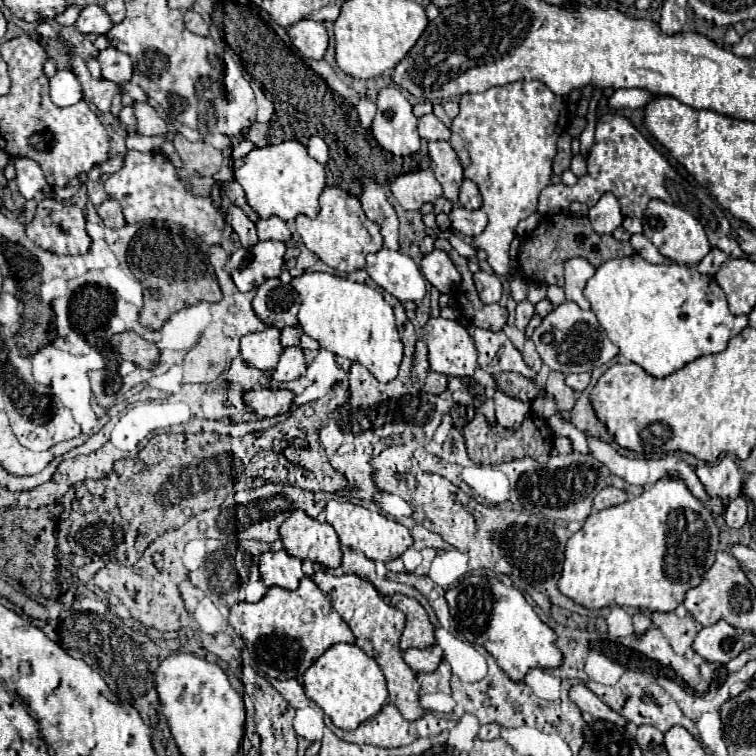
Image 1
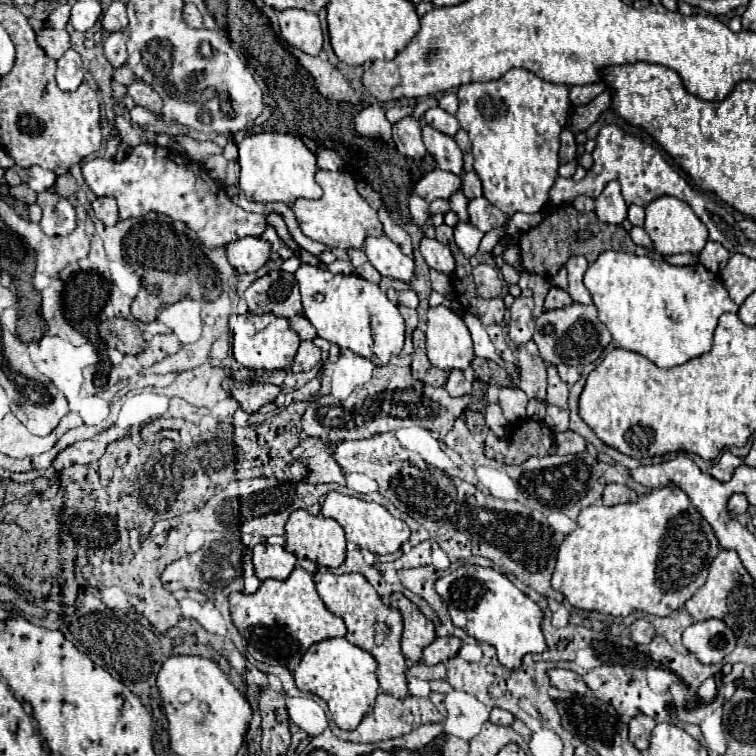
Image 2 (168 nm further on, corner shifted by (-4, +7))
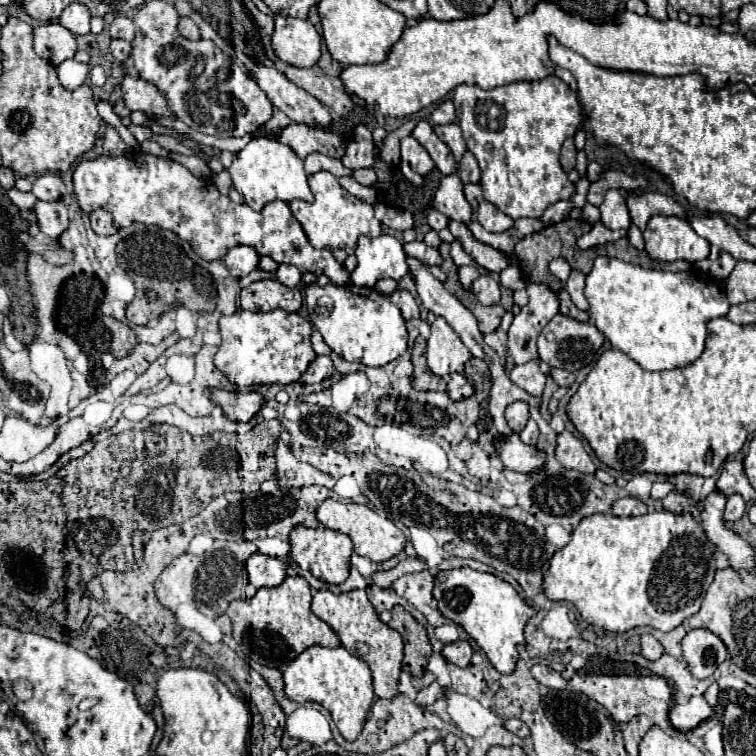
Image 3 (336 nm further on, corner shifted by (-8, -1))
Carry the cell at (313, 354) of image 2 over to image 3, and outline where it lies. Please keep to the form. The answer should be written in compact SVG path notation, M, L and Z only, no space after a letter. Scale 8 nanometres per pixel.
M321 355L321 357L317 357L315 361L309 363L307 371L301 375L301 381L303 383L319 383L319 381L331 377L333 373L335 373L335 367L333 367L331 357Z

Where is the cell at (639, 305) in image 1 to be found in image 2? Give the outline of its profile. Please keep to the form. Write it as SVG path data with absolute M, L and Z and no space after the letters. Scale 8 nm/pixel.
M603 251L585 271L585 287L593 297L601 323L605 323L613 335L613 345L639 353L657 367L683 365L689 359L707 353L713 345L713 331L719 315L739 311L739 305L729 299L721 279L707 271L701 263L677 267L669 265L667 261L655 261L651 257L639 257L625 251Z

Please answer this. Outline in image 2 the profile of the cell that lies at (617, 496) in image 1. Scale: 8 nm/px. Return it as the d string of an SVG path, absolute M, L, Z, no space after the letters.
M611 483L605 487L603 491L603 505L621 505L621 503L635 503L637 501L637 493L633 489L629 489L627 485L617 485Z

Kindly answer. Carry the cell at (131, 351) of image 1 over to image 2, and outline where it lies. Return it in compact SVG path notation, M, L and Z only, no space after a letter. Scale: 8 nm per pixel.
M103 319L99 323L99 337L107 343L107 347L115 347L127 355L137 355L145 349L145 339L141 337L137 323L127 319Z

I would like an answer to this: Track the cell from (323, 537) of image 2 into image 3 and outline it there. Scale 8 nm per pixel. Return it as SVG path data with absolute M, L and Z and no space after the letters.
M297 525L291 531L291 553L289 553L291 559L301 569L311 571L311 575L321 579L321 581L327 581L327 583L333 583L333 585L343 583L349 575L349 557L351 557L351 553L353 553L353 543L341 531L333 531L333 529L327 529L323 525L319 525L317 529L307 529L303 525Z

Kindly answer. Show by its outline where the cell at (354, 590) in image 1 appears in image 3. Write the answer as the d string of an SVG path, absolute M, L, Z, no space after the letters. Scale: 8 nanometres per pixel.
M329 589L313 591L313 613L323 619L341 639L341 645L355 657L363 659L371 673L373 673L373 687L375 695L381 699L393 699L399 695L399 675L401 675L401 663L403 663L403 637L399 631L385 625L375 607L371 605L367 593L363 589L355 589L349 593L331 593Z

